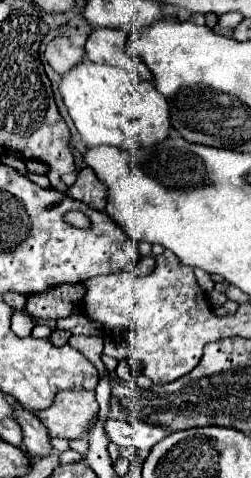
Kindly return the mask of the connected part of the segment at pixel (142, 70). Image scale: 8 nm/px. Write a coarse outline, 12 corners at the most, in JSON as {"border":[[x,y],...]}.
{"border":[[123,28],[93,30],[87,58],[129,68],[143,80],[153,74],[139,56],[127,54]]}

